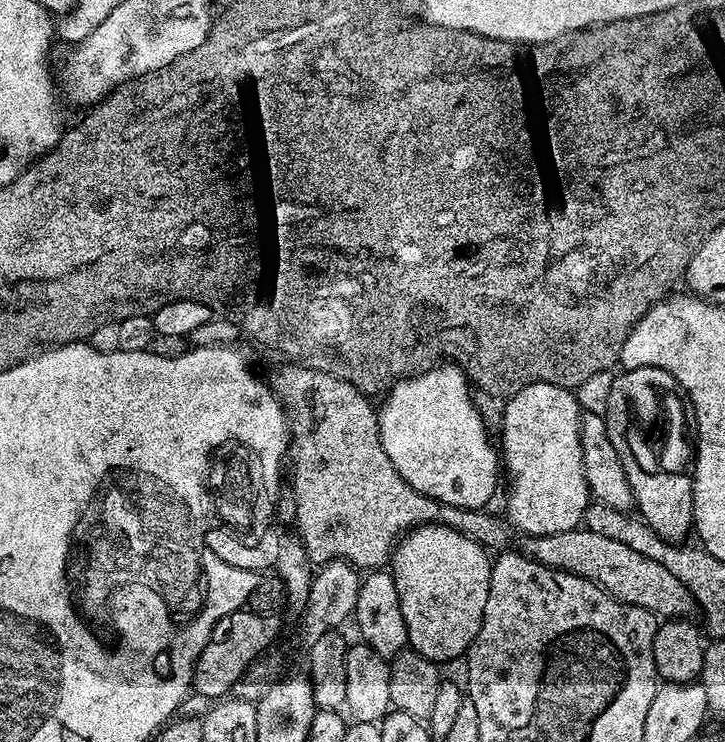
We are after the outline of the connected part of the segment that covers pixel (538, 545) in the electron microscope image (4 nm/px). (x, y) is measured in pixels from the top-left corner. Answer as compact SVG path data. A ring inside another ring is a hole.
M585 527L549 536L524 536L521 541L519 551L530 559L589 580L616 600L638 606L657 618L688 618L693 615L692 611L697 611L698 605L690 590L686 590L686 586L682 586L682 582L678 582L662 562L654 562L654 558L638 554L638 550L630 550L626 542L594 534Z

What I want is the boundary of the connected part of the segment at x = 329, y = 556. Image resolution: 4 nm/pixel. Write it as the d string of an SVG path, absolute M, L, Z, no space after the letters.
M288 366L292 368L280 368L276 372L276 384L274 383L274 391L288 418L288 427L290 429L290 464L292 460L292 500L296 503L296 530L300 545L306 550L308 559L313 565L328 564L332 560L344 560L348 564L352 564L357 570L380 570L389 563L390 557L400 539L405 532L412 531L413 528L419 528L421 524L445 524L454 530L458 530L462 534L466 534L474 542L478 542L486 550L504 550L509 547L508 544L514 537L514 529L503 515L495 516L494 513L488 512L484 508L459 508L458 506L450 506L449 504L439 504L434 498L430 498L426 494L422 494L418 490L414 490L414 486L410 486L402 478L402 474L398 474L398 470L394 470L394 466L390 462L390 458L386 458L386 450L382 446L382 438L380 437L380 417L377 409L374 407L373 401L365 396L363 392L350 382L346 382L340 376L331 376L325 372L319 372L313 368L305 368L303 366Z

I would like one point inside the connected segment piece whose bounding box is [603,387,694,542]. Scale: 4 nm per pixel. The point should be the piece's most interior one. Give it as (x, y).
(666, 501)

